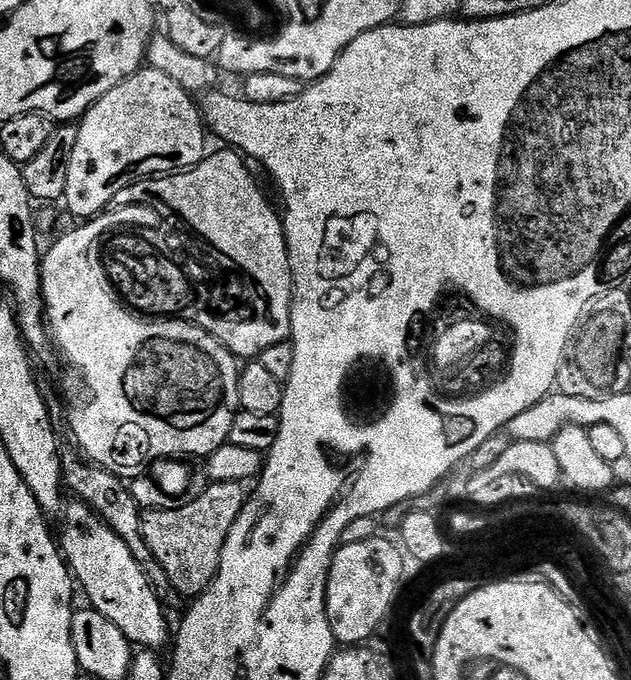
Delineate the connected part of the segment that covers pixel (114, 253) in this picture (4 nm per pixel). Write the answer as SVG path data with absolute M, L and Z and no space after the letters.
M140 234L113 235L102 252L104 269L113 288L129 309L148 318L176 318L188 307L192 286L183 267L171 256L163 256L156 246Z

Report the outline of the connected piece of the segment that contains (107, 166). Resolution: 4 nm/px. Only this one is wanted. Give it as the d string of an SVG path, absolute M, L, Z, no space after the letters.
M144 66L130 78L126 78L114 90L102 97L84 113L78 124L78 140L70 154L66 190L63 203L76 218L96 218L104 207L111 205L112 199L123 189L137 180L159 177L161 174L183 172L199 164L206 155L204 148L206 125L193 93L187 92L174 78L166 78L162 70Z

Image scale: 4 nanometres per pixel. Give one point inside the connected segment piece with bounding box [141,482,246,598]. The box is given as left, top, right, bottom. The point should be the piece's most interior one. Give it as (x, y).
(187, 542)

